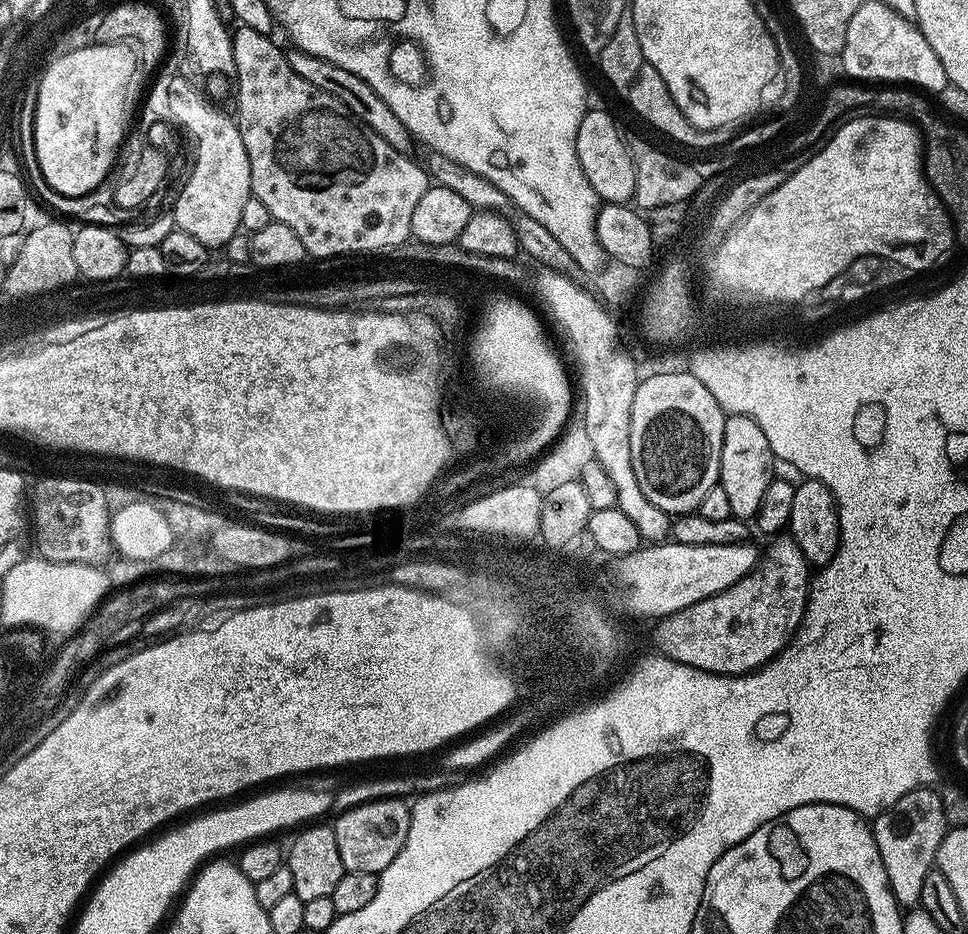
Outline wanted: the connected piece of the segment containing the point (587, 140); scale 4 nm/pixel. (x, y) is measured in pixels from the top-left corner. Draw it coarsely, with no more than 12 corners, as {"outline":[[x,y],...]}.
{"outline":[[589,107],[576,153],[601,201],[635,197],[629,145],[608,112]]}

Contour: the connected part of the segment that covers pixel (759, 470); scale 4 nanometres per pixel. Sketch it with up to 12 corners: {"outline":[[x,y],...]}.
{"outline":[[729,415],[718,485],[732,516],[755,517],[774,457],[762,426]]}

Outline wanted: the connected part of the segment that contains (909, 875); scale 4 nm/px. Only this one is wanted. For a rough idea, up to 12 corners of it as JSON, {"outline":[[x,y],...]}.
{"outline":[[916,788],[871,830],[897,904],[917,907],[946,831],[941,793]]}

